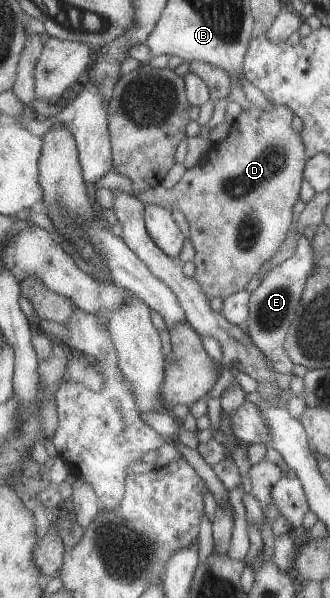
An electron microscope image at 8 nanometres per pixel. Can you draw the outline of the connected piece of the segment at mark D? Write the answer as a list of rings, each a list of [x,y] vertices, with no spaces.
[[[270,103],[270,107],[266,109],[251,105],[248,111],[243,111],[234,121],[228,136],[219,144],[212,144],[211,148],[203,155],[198,164],[188,169],[171,189],[165,189],[163,185],[157,185],[157,187],[138,195],[139,200],[146,207],[151,204],[167,207],[171,210],[179,209],[183,211],[191,227],[190,241],[196,248],[196,257],[194,259],[196,275],[194,279],[203,287],[207,297],[210,299],[221,297],[221,299],[225,300],[230,296],[234,296],[234,294],[239,291],[246,290],[247,285],[254,280],[259,271],[278,254],[282,245],[286,242],[287,237],[290,235],[291,229],[294,228],[296,216],[293,214],[293,207],[295,207],[295,203],[297,203],[299,199],[301,200],[302,197],[303,181],[306,181],[304,172],[308,158],[306,155],[306,146],[305,143],[303,143],[300,133],[293,129],[293,119],[295,119],[295,113],[285,105],[274,105]]]

